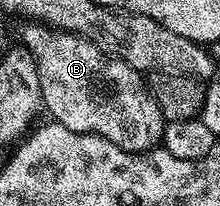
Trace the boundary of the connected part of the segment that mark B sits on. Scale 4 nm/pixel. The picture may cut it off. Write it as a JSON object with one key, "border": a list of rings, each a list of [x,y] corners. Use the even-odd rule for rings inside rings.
{"border":[[[35,21],[23,25],[21,44],[34,57],[42,85],[42,107],[55,122],[78,133],[106,137],[127,151],[143,153],[161,146],[166,121],[141,72],[98,50],[81,35]]]}

